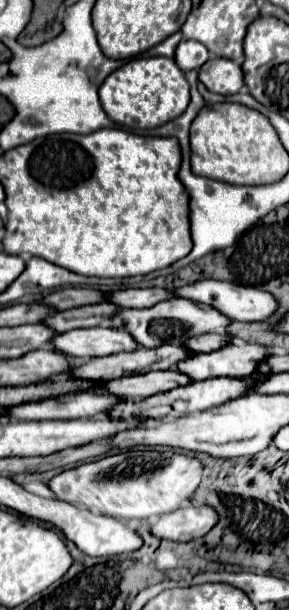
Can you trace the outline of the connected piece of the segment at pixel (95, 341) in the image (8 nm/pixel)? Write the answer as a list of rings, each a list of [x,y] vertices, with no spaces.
[[[82,328],[56,334],[52,338],[52,350],[70,358],[98,358],[116,352],[132,352],[138,344],[126,330],[114,328]]]

